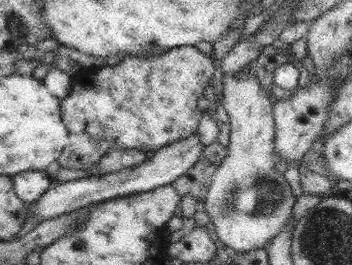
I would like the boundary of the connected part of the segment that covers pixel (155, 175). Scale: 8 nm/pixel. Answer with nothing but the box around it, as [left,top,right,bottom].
[26,132,205,222]

